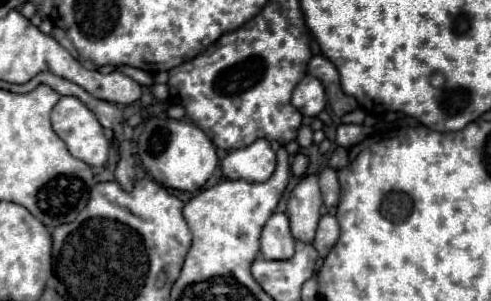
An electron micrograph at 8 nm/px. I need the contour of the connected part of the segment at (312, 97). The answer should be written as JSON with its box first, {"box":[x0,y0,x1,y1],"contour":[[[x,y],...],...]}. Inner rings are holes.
{"box":[292,75,326,117],"contour":[[[306,75],[294,89],[292,93],[292,105],[302,113],[302,115],[308,115],[308,117],[314,117],[318,115],[324,107],[326,107],[326,93],[324,93],[324,87],[322,83],[312,77],[312,75]]]}

